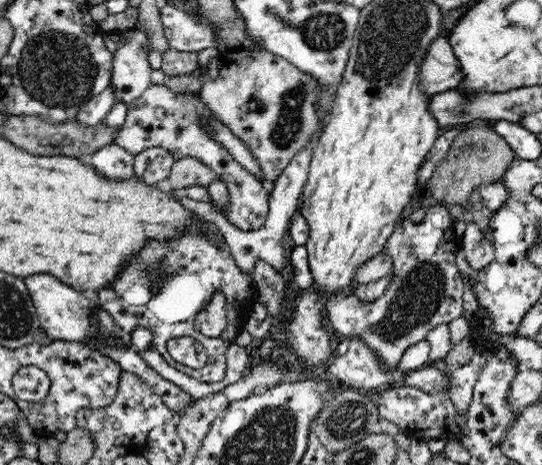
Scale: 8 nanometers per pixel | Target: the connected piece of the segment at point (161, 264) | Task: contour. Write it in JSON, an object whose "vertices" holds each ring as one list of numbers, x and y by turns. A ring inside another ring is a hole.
{"vertices":[[214,224,200,225,198,229,186,229,180,239,172,241,148,241,144,249,130,259,116,281,110,287,97,290,98,303,104,308,129,336,136,328,146,327,153,333,152,345,171,367,178,367,177,361,169,354,169,339,192,336,207,349,208,361,204,370,194,373,194,378,204,383,214,383,226,377,225,353,228,345,236,341,238,331,245,328,244,317,249,317,258,292,253,274,242,272,225,239],[214,293,223,293,227,301,228,322,224,338,214,340,194,329,194,319,204,309]]}

